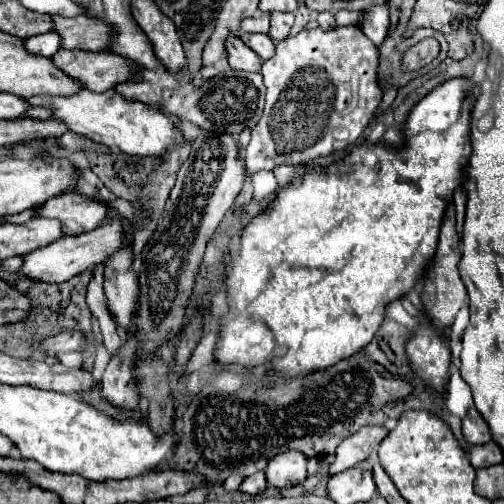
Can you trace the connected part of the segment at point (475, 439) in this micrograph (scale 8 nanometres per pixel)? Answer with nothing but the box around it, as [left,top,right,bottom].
[462,408,492,444]

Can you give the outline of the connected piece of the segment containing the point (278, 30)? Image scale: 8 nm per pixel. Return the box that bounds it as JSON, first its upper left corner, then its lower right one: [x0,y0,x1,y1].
[268,12,294,42]

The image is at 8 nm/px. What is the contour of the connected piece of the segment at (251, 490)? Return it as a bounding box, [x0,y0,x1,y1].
[238,472,266,496]

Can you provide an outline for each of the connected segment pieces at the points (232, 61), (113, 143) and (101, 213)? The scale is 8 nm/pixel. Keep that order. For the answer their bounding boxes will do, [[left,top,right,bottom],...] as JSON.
[[228,36,260,72],[26,90,188,156],[36,192,108,236]]

